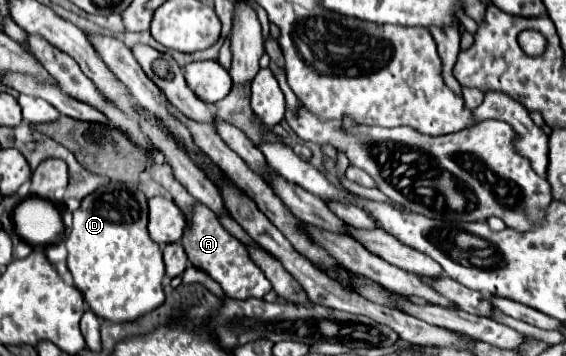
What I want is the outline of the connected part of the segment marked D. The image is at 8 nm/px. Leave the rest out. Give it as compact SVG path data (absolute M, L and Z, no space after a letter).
M122 184L100 186L74 212L70 234L64 240L68 270L72 272L74 286L84 294L86 304L98 318L134 322L164 304L162 250L150 240L146 224L146 196L140 190L130 192Z

